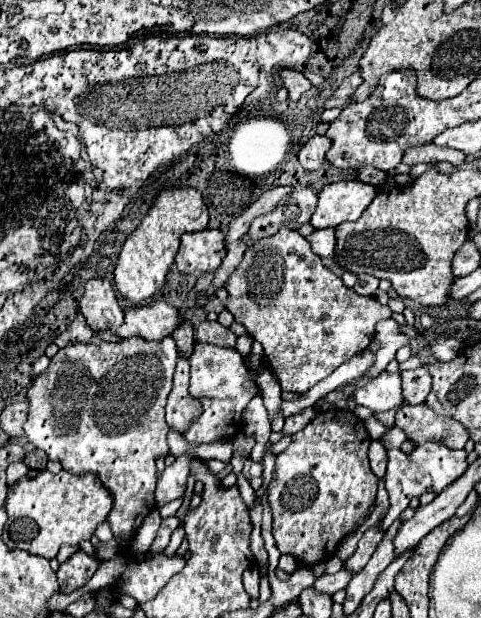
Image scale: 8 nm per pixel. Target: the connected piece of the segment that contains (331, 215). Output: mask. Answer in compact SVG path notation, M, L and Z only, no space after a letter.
M343 180L327 184L319 192L319 202L313 212L315 228L337 228L347 220L357 220L373 202L379 188L359 180Z

